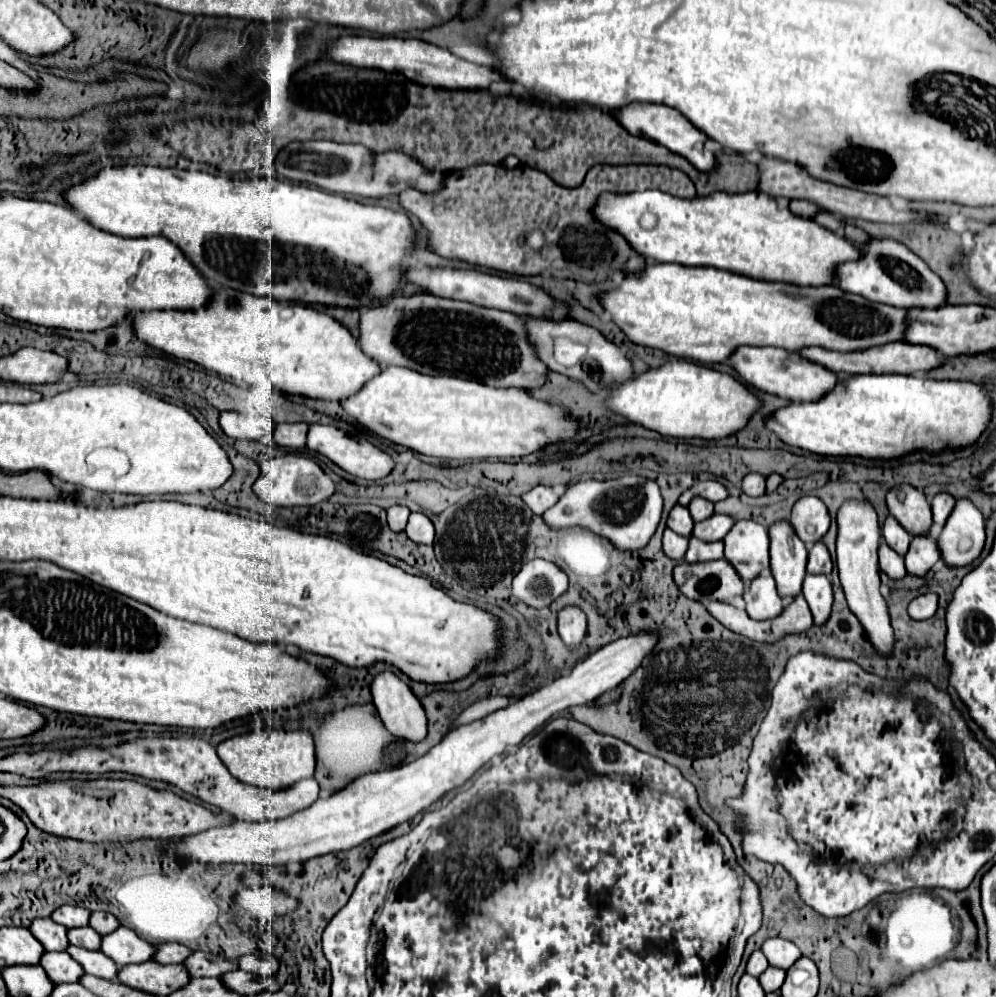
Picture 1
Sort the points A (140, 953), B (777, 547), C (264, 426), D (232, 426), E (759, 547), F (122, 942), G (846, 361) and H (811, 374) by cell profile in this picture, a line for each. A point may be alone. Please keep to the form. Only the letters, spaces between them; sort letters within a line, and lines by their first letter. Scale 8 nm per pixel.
A F
B
C D
E
G
H

